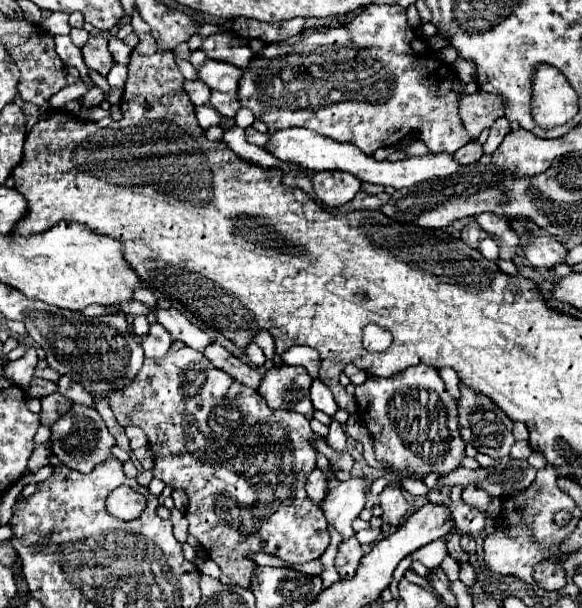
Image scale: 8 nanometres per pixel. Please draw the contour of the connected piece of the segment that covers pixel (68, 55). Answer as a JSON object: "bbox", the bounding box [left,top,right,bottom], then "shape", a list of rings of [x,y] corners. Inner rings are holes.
{"bbox":[55,35,90,87],"shape":[[[55,35],[55,47],[57,47],[57,55],[65,61],[65,65],[73,65],[77,71],[79,71],[81,78],[86,83],[87,87],[90,87],[90,76],[88,68],[83,63],[83,57],[81,57],[81,49],[73,45],[71,37],[69,35]]]}

